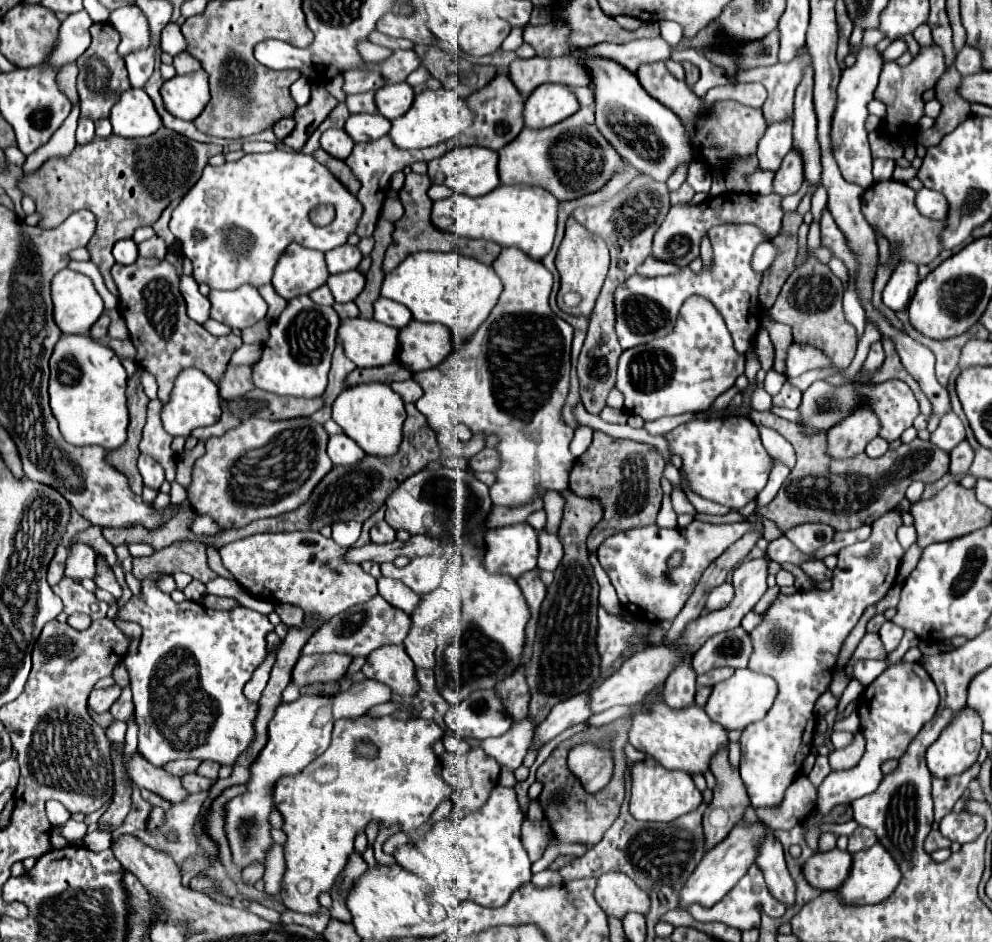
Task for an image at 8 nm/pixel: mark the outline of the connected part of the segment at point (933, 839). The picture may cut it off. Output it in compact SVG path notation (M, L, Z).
M936 827L928 833L928 837L926 837L926 843L924 843L924 849L928 851L928 853L932 853L932 851L936 851L936 849L944 849L944 847L950 847L950 839L946 839Z

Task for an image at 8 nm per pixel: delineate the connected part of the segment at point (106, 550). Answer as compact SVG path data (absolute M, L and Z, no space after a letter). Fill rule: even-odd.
M93 525L86 531L79 533L74 537L74 543L86 543L90 545L96 552L104 553L108 564L113 568L117 563L117 557L114 551L114 547L106 541L102 534L102 528Z

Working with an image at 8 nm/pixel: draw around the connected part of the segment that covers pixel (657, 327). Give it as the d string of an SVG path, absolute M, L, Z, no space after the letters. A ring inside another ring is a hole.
M720 225L712 227L708 237L714 249L712 265L702 267L700 273L684 267L674 275L652 279L632 275L624 285L616 289L616 335L622 349L644 345L672 333L682 303L692 295L706 297L720 311L738 353L744 355L752 347L762 317L758 289L764 277L764 273L752 269L752 255L754 249L760 243L770 241L770 237L762 229L756 229L756 225Z

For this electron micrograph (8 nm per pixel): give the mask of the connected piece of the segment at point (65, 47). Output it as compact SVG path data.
M84 9L78 13L72 13L60 27L58 43L48 57L48 63L62 67L62 65L74 61L76 57L80 57L90 45L88 29L92 23L94 21L88 17L88 13Z

